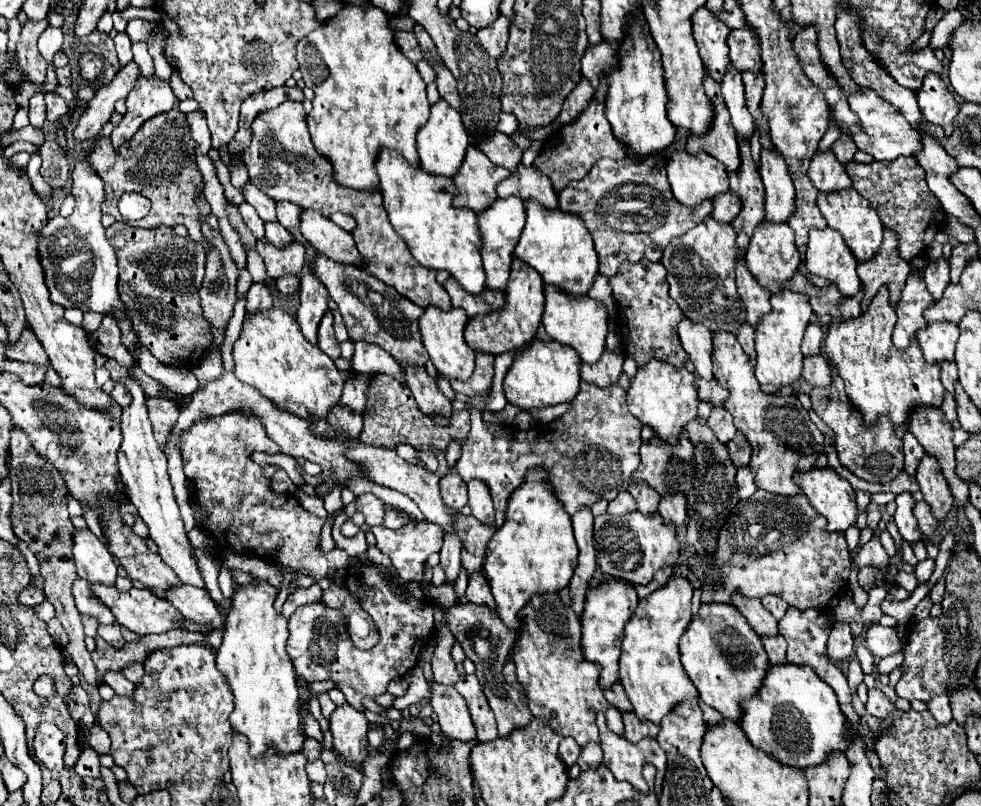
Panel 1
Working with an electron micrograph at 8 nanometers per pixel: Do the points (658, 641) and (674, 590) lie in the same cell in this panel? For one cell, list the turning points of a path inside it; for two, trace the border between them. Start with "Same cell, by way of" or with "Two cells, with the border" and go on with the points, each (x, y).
Same cell, by way of (661, 641)

